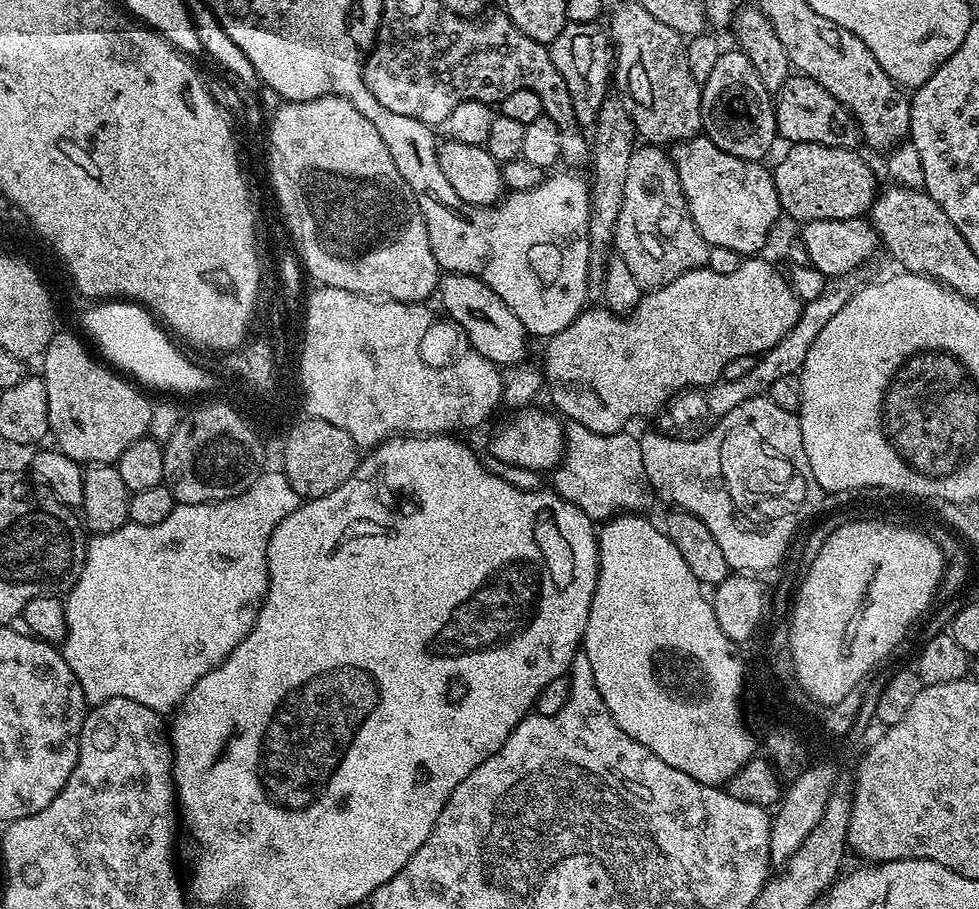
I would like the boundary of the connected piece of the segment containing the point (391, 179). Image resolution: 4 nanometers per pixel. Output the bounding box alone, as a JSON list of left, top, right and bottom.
[266,96,442,304]

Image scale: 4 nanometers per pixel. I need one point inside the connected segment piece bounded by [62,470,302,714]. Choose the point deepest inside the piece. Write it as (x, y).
(156, 607)

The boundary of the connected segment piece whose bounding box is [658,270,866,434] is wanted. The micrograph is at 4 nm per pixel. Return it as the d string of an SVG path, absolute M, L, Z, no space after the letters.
M860 270L847 272L827 283L822 295L807 301L801 307L798 322L792 327L790 334L786 334L782 342L775 344L753 363L750 374L742 374L742 378L733 381L721 379L715 384L709 384L706 388L686 388L677 396L673 396L659 413L659 431L665 434L703 433L711 428L721 416L734 410L734 406L755 396L767 394L770 386L778 382L778 378L797 375L806 362L806 354L810 354L810 346L814 346L814 338L818 338L818 333L830 323L830 318L834 318L834 314L838 314L838 310L842 310L842 306L846 306L846 302L850 302L850 298L854 298L854 294L860 291L866 280L864 274Z

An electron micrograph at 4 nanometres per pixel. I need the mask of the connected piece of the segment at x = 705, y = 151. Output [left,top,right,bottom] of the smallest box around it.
[670,134,782,254]

